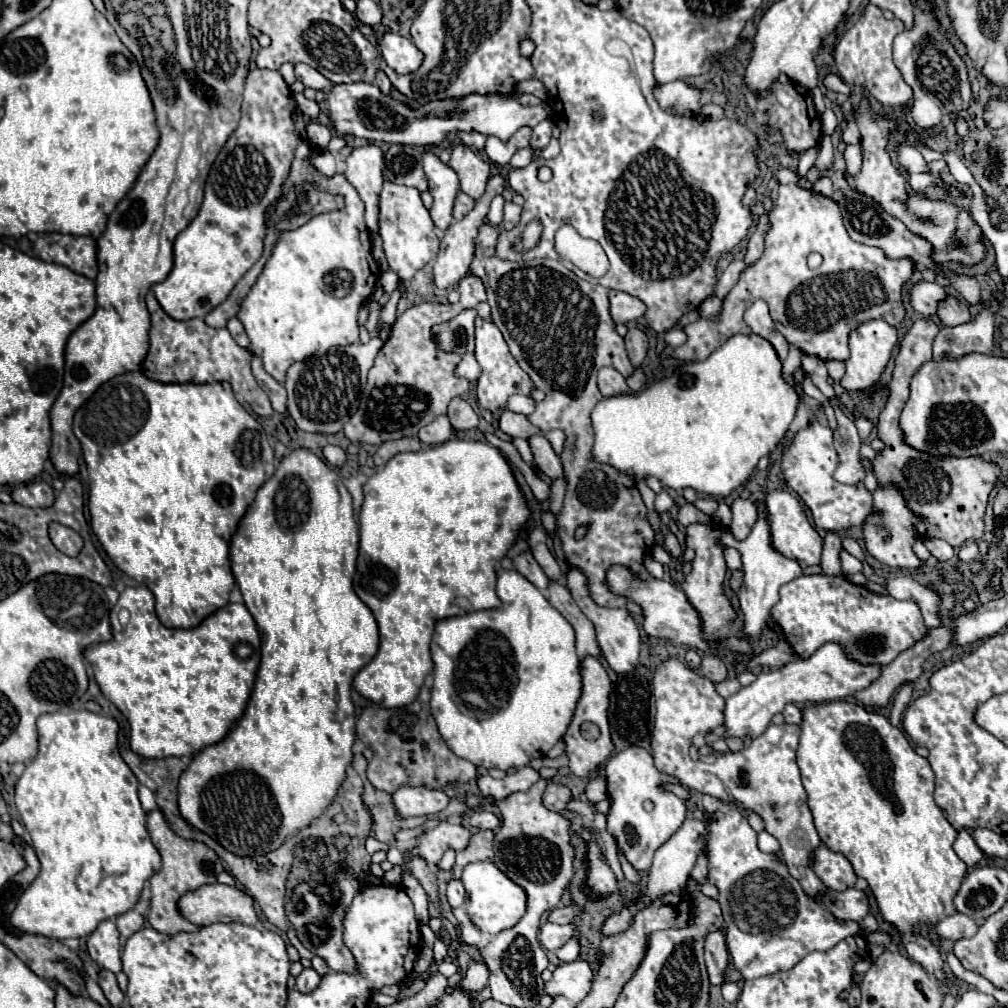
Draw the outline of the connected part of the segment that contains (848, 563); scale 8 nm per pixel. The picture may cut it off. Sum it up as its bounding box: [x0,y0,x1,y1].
[839,550,861,574]

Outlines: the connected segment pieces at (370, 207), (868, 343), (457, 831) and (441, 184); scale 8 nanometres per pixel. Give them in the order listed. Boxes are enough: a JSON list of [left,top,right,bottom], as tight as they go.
[[345,144,387,272],[841,320,897,392],[403,822,471,866],[423,152,459,230]]

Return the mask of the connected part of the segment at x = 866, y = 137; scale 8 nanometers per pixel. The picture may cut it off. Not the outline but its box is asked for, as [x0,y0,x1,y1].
[847,100,985,266]

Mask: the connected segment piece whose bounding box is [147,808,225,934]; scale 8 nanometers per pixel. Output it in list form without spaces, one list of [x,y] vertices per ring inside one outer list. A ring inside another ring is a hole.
[[[159,808],[151,810],[147,814],[147,830],[149,830],[149,836],[155,844],[155,848],[159,850],[161,854],[161,868],[159,872],[155,872],[151,876],[151,910],[149,910],[149,924],[161,932],[161,934],[179,934],[179,932],[191,932],[193,930],[193,924],[187,922],[179,910],[177,910],[177,900],[181,894],[189,892],[189,890],[195,890],[203,884],[213,884],[217,882],[217,874],[225,870],[225,864],[223,860],[219,858],[219,854],[215,850],[211,850],[209,846],[205,846],[203,842],[197,842],[197,840],[185,840],[181,836],[177,836],[169,824],[165,822],[163,818],[163,812]]]

